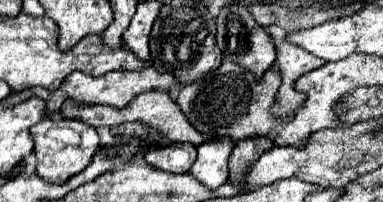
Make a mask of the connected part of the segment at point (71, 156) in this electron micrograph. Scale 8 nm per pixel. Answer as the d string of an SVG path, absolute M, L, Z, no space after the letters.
M78 118L42 120L30 132L34 138L34 150L38 156L36 172L52 184L64 184L68 180L68 176L82 172L100 148L100 136L98 136L96 128L86 124L84 120L78 120Z

